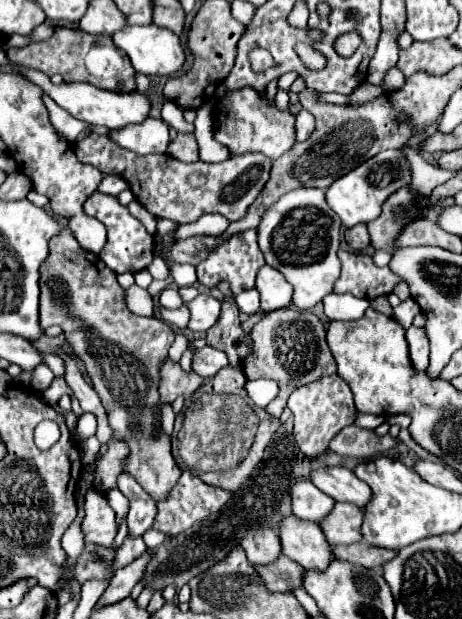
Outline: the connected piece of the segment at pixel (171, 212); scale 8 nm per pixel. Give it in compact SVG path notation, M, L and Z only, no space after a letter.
M90 133L86 139L76 143L74 151L82 163L90 163L106 175L114 173L124 177L136 201L140 201L158 219L172 219L176 223L192 223L206 213L218 213L230 223L238 221L264 189L272 169L272 159L264 157L264 153L230 153L226 161L212 165L202 161L184 163L168 153L140 157L96 133Z

